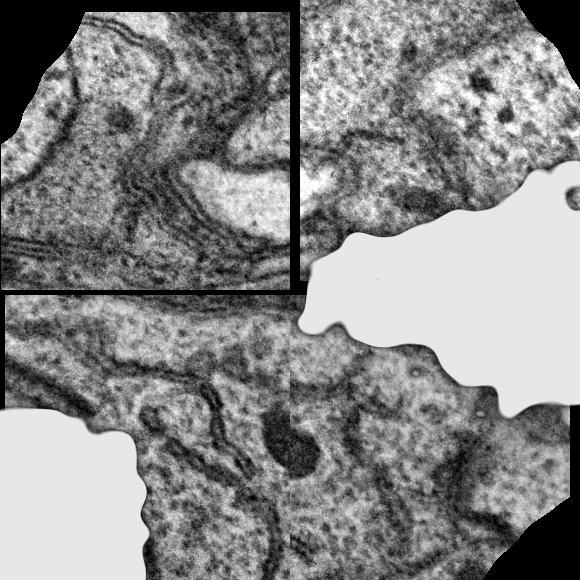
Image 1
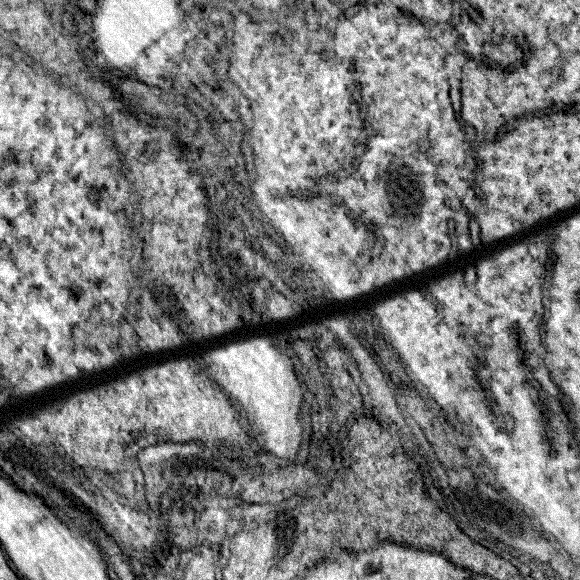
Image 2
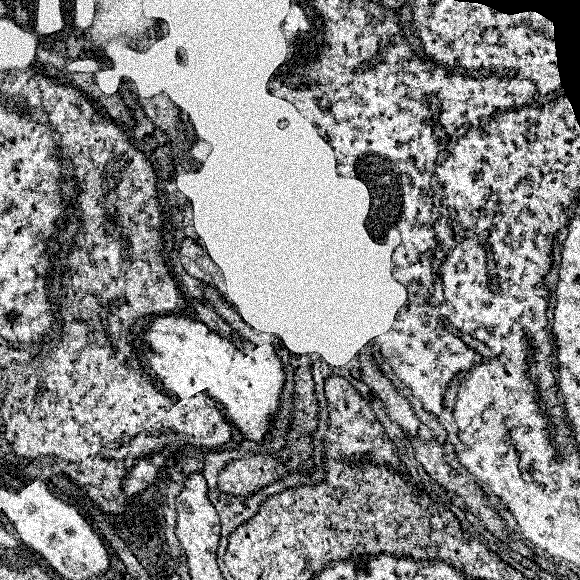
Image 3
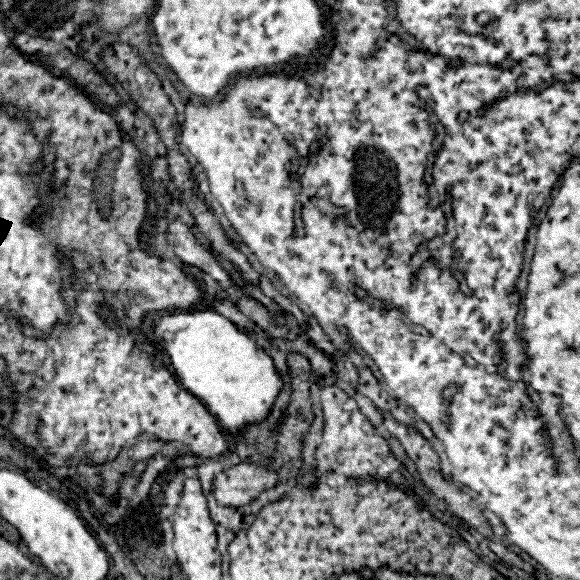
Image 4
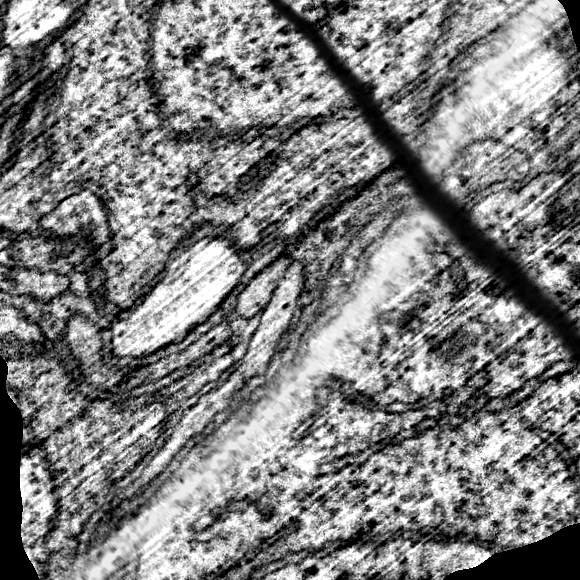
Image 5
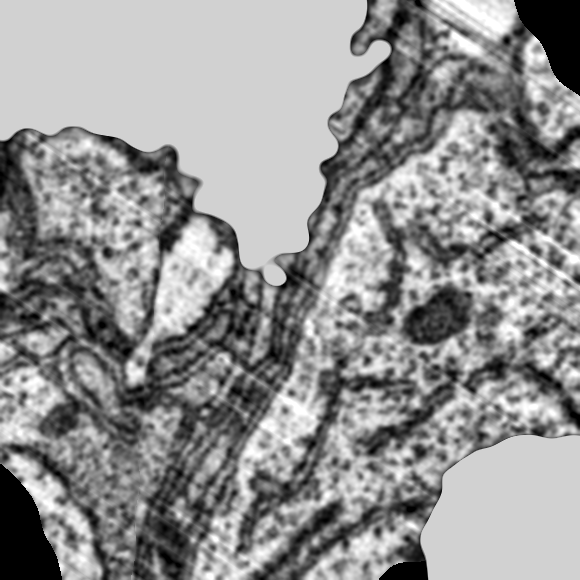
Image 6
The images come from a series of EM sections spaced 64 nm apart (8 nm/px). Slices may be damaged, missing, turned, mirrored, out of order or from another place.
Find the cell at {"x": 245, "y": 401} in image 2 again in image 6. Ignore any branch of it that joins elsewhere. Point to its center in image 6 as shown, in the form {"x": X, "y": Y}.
{"x": 193, "y": 266}

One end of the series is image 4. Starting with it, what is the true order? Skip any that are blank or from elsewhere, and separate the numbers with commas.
4, 3, 1, 6, 2, 5

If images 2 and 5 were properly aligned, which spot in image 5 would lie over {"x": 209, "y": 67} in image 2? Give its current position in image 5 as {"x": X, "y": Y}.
{"x": 484, "y": 165}

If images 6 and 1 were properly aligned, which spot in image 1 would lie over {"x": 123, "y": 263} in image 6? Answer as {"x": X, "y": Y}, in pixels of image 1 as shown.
{"x": 282, "y": 128}

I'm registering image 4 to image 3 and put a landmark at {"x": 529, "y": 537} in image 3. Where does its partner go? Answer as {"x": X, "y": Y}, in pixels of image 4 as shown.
{"x": 533, "y": 550}

